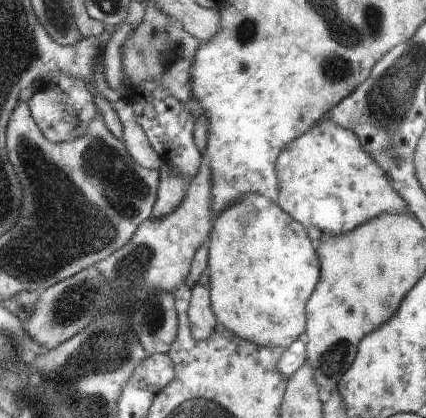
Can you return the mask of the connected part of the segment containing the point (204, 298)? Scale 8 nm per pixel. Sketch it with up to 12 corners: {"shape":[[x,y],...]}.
{"shape":[[191,288],[188,320],[195,341],[207,339],[217,321],[210,288]]}

